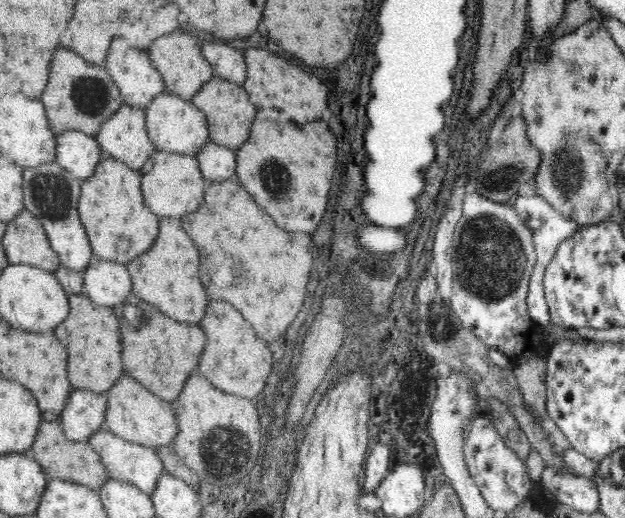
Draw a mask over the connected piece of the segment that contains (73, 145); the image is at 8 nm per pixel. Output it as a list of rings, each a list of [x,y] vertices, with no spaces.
[[[73,130],[54,135],[56,163],[72,173],[78,180],[89,179],[94,165],[101,162],[101,149],[93,136]]]

